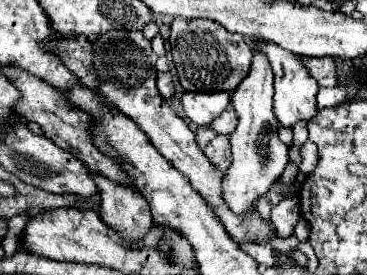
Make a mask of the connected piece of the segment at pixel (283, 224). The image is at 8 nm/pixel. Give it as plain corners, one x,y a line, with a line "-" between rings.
298,198
282,200
278,206
272,208
272,226
278,236
288,238
294,230
294,224
300,220
300,208
298,208

